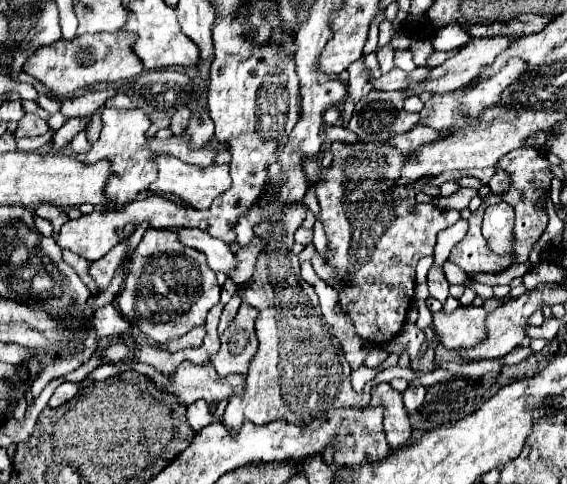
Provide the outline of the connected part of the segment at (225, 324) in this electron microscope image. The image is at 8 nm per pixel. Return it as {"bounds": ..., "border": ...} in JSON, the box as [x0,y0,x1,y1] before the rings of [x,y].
{"bounds":[218,297,242,335],"border":[[[234,297],[234,299],[224,307],[224,313],[222,313],[220,323],[218,323],[218,335],[222,335],[222,333],[230,327],[230,323],[232,323],[234,317],[236,317],[236,311],[238,311],[240,303],[242,303],[242,299],[240,299],[240,297]]]}

